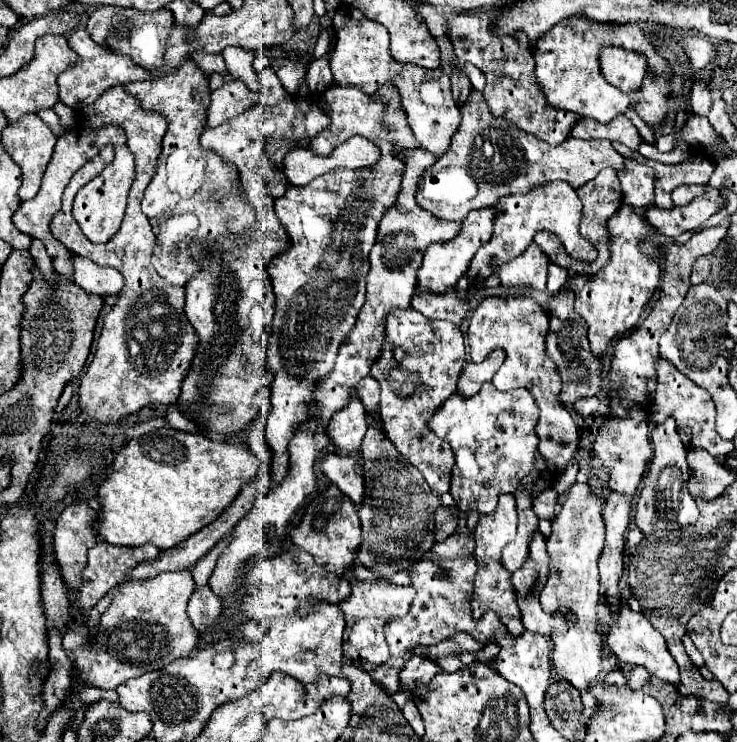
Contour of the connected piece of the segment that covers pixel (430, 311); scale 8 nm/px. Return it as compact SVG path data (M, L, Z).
M455 288L449 290L445 296L435 296L435 294L415 294L411 300L411 306L425 314L427 318L439 318L439 320L449 320L455 322L457 326L465 318L465 312L469 308L467 300L457 300L455 298Z

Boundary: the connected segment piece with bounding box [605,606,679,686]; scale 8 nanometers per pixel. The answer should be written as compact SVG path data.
M623 606L619 610L617 616L611 618L609 622L609 630L605 632L605 642L609 646L609 650L627 664L635 664L635 666L645 666L651 674L659 676L661 680L669 680L671 684L679 684L679 670L675 666L673 656L667 650L665 638L651 626L651 622L641 614L631 610L629 606Z

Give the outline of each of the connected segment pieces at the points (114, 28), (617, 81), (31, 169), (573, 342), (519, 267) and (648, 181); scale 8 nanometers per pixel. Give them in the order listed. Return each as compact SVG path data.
M101 6L97 8L85 26L89 36L101 44L107 46L109 50L117 54L127 54L135 60L135 64L147 68L147 70L157 70L157 66L163 64L163 54L167 48L167 38L169 30L173 26L173 14L171 10L161 8L155 12L141 12L135 8L119 8L119 6Z
M617 46L603 48L599 54L599 64L605 80L623 92L641 90L643 78L649 70L645 54L629 52Z
M27 114L27 118L21 118L19 122L9 124L3 130L3 148L19 164L19 168L23 172L23 184L21 184L19 194L17 194L21 202L31 200L37 194L37 190L41 186L43 172L45 172L45 168L47 168L47 164L49 164L49 160L53 156L55 142L57 142L57 136L53 136L51 128L39 116L33 116L33 114Z
M563 288L557 296L549 298L549 334L547 334L547 356L559 366L561 376L563 376L563 386L565 394L573 392L575 400L583 396L591 396L593 386L601 386L601 360L589 350L589 340L587 340L587 324L585 320L575 314L573 310L573 290Z
M531 244L519 258L513 258L505 266L495 268L503 286L533 286L537 290L545 290L547 282L547 256L541 252L537 244Z
M625 159L624 168L617 174L623 190L623 202L635 208L643 208L653 202L655 176L649 166L634 159Z

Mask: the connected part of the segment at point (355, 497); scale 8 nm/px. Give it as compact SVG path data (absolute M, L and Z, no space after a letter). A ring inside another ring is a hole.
M327 454L321 458L321 470L323 474L337 484L337 488L347 494L357 506L363 500L363 478L359 478L361 464L353 460L351 456L339 456L339 454Z

